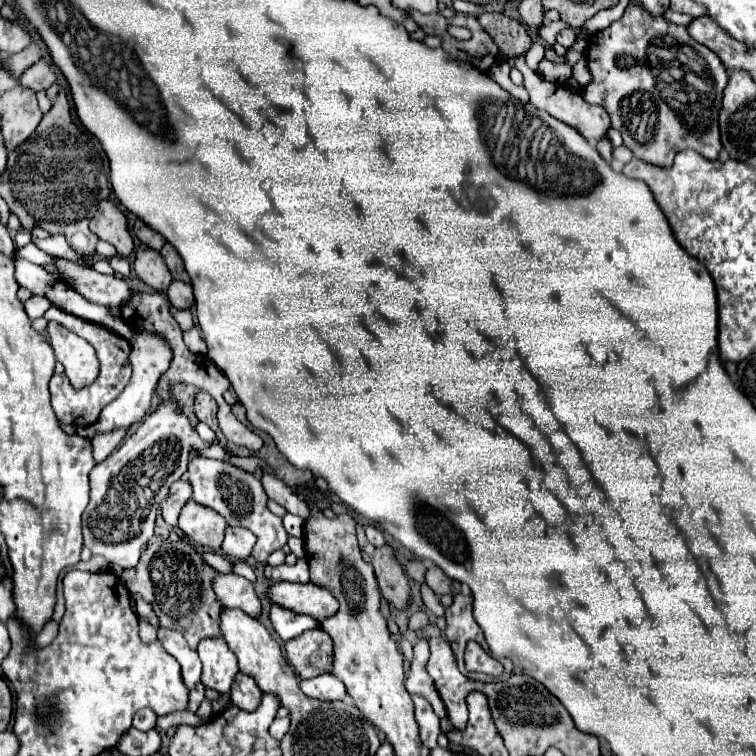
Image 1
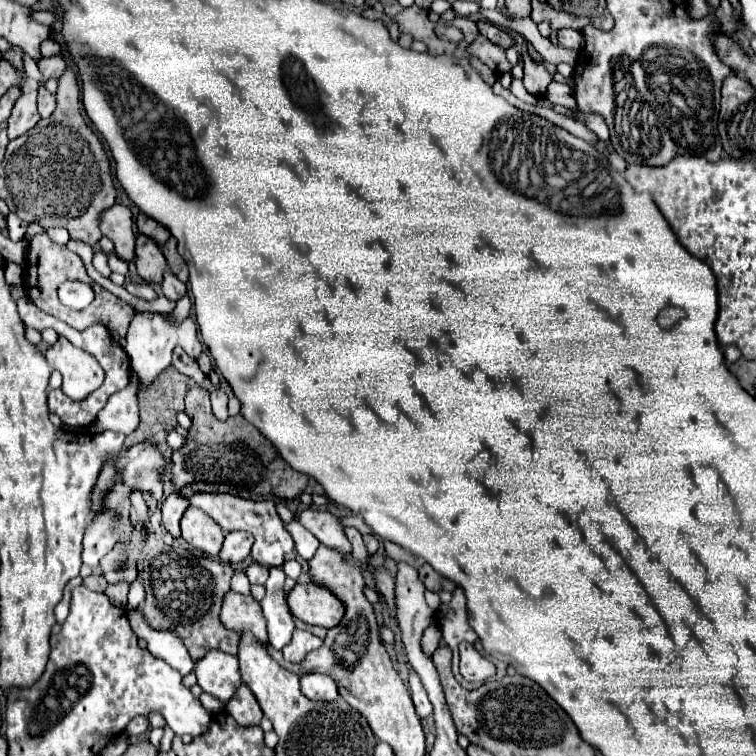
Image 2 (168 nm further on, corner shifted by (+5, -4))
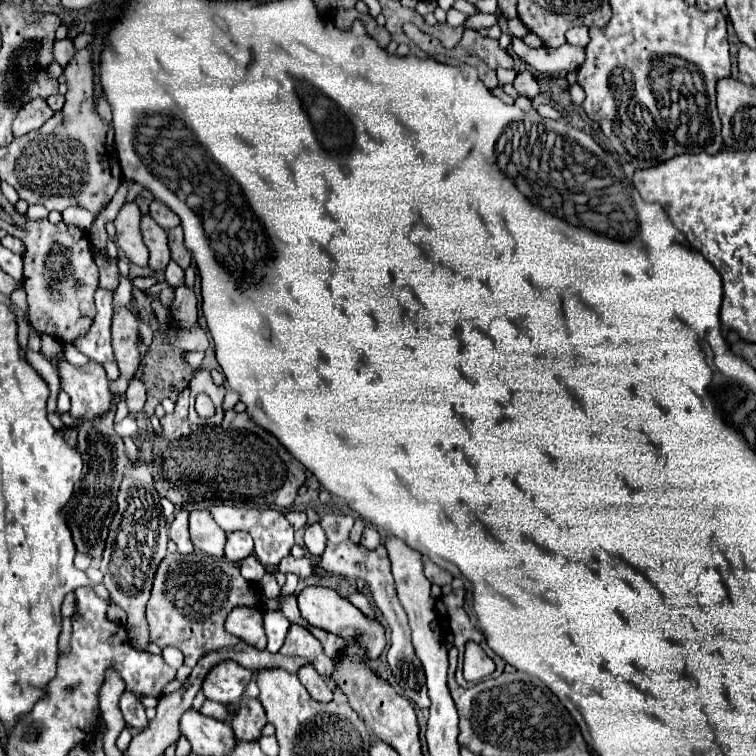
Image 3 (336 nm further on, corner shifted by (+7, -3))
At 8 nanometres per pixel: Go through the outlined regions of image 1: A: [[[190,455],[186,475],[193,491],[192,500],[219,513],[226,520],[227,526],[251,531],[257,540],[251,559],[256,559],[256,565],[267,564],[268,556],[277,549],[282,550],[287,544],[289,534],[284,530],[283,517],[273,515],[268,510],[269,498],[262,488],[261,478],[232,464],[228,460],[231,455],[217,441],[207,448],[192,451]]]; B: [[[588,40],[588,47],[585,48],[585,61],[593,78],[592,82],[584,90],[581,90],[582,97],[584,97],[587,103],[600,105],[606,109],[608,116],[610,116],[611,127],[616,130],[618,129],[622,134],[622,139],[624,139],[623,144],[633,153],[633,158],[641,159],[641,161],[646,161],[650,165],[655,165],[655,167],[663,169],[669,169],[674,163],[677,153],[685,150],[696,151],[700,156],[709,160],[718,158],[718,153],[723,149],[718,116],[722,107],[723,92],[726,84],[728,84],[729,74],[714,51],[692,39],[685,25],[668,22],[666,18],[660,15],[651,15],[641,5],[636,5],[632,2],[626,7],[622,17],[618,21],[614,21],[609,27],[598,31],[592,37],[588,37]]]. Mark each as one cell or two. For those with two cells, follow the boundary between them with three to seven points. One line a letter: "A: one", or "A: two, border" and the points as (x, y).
A: two, border (191, 458), (195, 454), (203, 454), (209, 458), (227, 459)
B: one

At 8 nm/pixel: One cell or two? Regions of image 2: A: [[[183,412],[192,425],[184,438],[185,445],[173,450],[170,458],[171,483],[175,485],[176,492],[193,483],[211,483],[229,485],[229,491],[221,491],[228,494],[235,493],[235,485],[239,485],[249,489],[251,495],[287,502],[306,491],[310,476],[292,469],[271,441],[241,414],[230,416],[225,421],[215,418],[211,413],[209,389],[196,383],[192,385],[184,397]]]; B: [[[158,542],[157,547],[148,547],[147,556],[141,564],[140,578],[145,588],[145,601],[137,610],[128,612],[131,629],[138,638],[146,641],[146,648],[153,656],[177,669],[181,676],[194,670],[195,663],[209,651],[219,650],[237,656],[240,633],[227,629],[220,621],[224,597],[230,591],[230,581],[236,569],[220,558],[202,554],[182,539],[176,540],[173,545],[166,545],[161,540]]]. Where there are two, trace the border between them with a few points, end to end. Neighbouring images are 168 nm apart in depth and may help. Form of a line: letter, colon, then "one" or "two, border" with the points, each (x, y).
A: one
B: two, border (140, 608), (142, 617), (150, 626), (158, 630), (170, 630), (181, 641), (195, 662)

